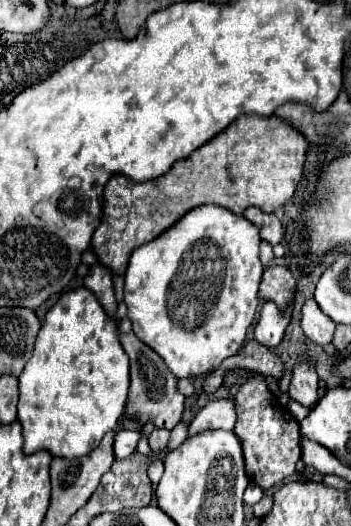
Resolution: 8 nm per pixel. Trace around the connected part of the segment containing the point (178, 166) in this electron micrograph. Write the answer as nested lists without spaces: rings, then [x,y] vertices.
[[[247,114],[237,118],[227,130],[217,134],[211,142],[203,144],[191,156],[175,162],[171,170],[151,182],[135,182],[123,174],[113,174],[105,186],[103,198],[103,218],[91,238],[91,250],[97,254],[99,262],[105,264],[115,276],[123,276],[127,270],[127,262],[131,252],[159,236],[167,226],[177,222],[187,210],[203,204],[217,204],[235,214],[243,214],[247,206],[257,206],[263,212],[273,212],[275,208],[283,206],[295,192],[305,164],[307,142],[305,138],[293,130],[287,122],[271,116],[259,118],[257,114]]]

